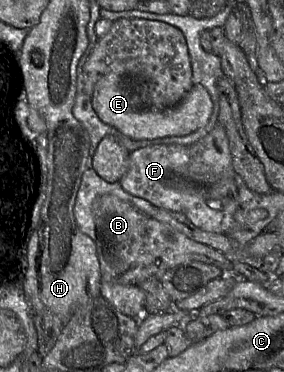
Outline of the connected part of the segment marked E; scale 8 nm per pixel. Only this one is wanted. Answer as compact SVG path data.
M110 71L94 85L92 106L100 120L133 140L187 135L204 127L213 112L210 94L201 84L194 84L177 105L167 109L144 107L142 102L141 83L134 76L116 75Z

